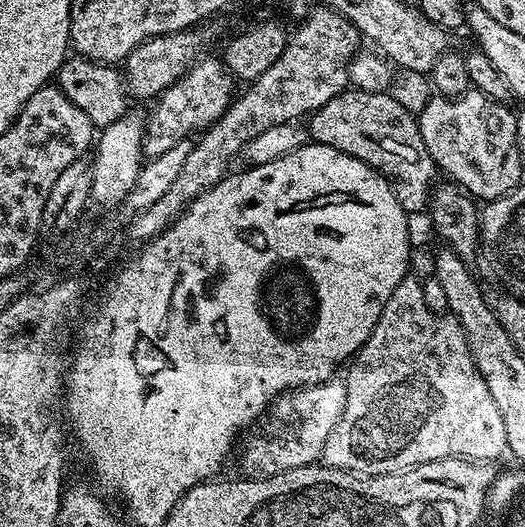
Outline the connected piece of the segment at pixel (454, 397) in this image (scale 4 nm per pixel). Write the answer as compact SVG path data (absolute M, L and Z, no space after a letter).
M407 276L396 284L388 304L384 304L384 312L380 312L380 320L376 320L372 336L358 349L346 372L344 412L324 444L321 461L325 465L369 476L396 473L445 458L485 462L507 453L504 416L500 416L500 408L476 368L464 328L453 314L434 313L424 300L418 278Z

